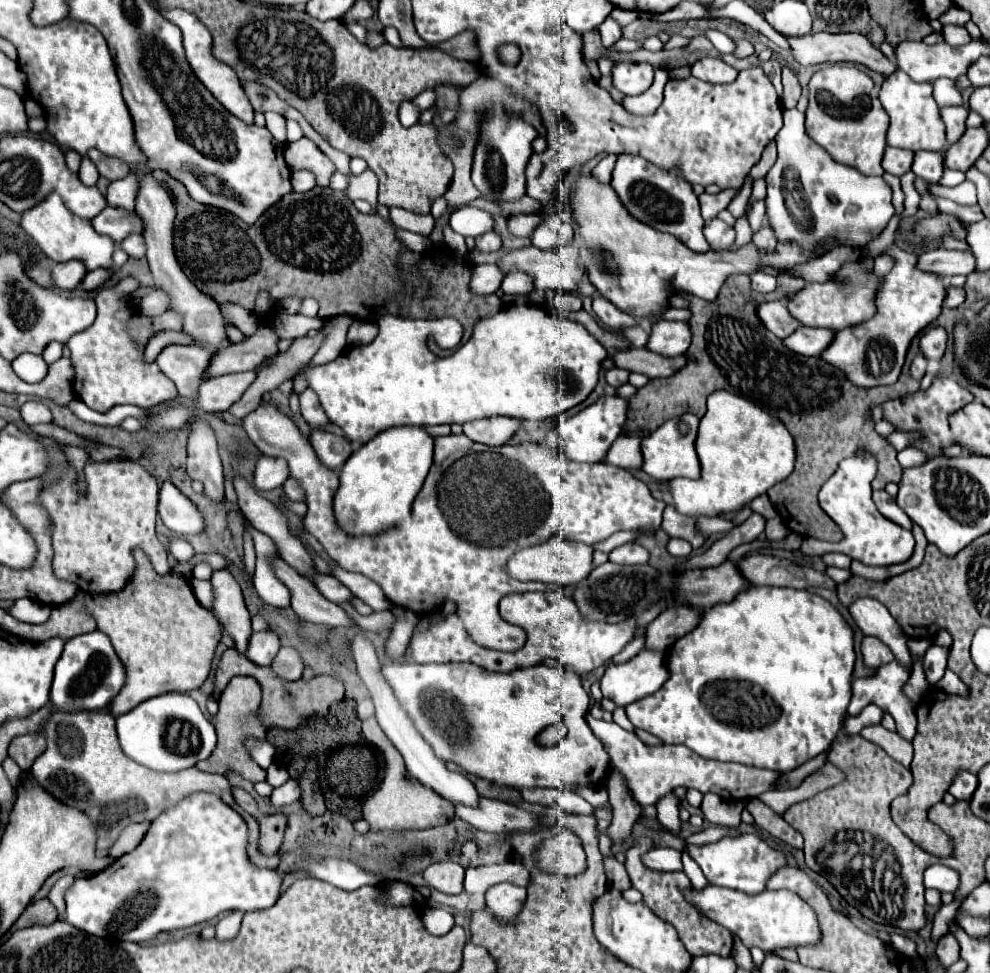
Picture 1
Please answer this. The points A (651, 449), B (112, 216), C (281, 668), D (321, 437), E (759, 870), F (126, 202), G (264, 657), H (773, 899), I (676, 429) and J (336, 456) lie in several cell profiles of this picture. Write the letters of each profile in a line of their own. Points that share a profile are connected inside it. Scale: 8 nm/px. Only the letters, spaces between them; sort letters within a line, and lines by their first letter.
A I
B
C
D J
E
F
G
H

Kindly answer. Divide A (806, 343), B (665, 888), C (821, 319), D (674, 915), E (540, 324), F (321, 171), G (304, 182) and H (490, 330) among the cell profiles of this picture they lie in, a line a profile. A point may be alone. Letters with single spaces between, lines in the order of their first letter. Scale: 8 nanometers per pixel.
A
B D
C
E H
F
G

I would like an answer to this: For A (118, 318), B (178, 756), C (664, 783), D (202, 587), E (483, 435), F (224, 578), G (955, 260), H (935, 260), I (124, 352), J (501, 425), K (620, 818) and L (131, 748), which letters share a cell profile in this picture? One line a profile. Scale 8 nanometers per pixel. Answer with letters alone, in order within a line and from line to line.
A I
B L
C
D
E J
F
G H
K

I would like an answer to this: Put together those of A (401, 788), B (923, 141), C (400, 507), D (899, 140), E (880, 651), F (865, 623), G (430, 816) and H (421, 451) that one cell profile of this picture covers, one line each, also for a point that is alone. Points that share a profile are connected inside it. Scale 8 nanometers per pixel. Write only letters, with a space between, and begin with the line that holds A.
A G
B D
C H
E
F

